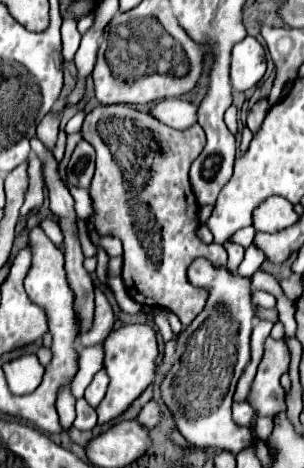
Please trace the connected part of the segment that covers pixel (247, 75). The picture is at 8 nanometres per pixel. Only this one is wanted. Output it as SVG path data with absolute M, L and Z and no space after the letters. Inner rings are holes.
M244 38L232 48L230 82L236 92L246 92L252 88L266 72L264 48L256 38Z

